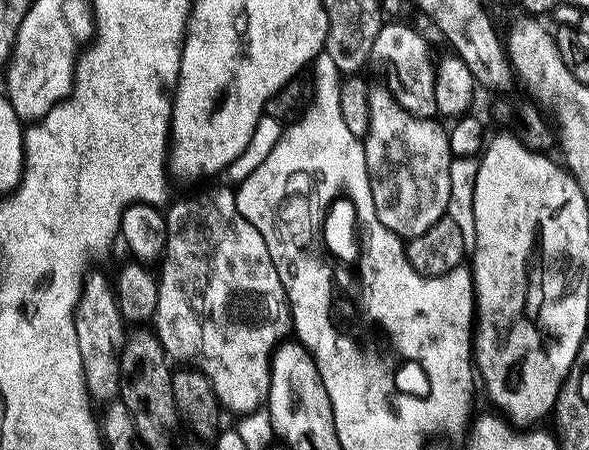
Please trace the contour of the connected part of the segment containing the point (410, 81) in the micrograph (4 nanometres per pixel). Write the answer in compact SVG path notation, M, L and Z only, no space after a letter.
M384 22L377 33L377 41L373 41L371 63L383 70L383 79L402 110L416 119L430 119L436 114L433 97L435 84L433 61L427 57L426 41L413 28L406 27L403 23Z

